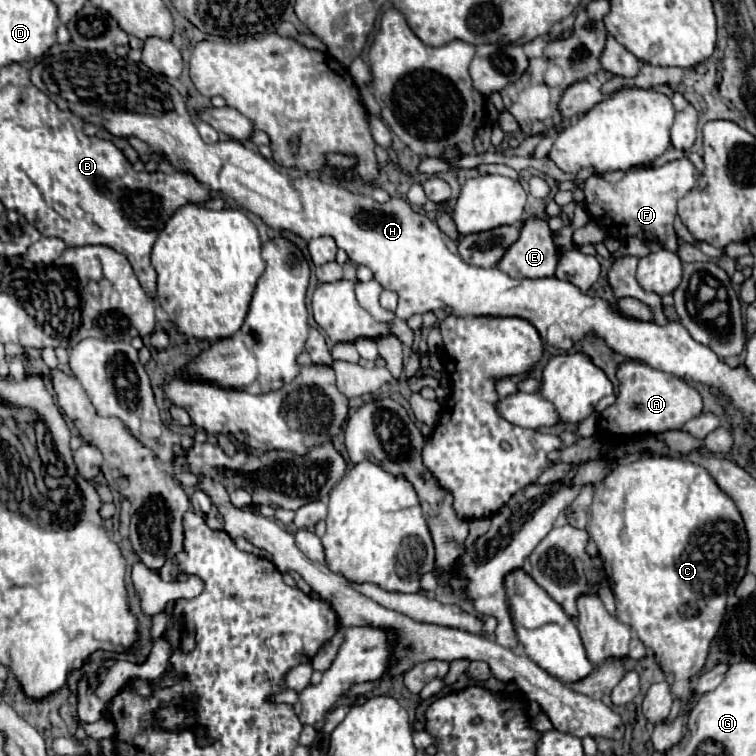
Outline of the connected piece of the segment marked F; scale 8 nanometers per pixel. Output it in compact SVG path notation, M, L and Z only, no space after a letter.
M679 158L659 168L627 172L619 182L607 182L599 176L589 176L585 182L585 210L589 218L605 230L607 236L633 236L649 246L655 244L675 252L681 244L673 228L677 216L677 202L697 184L697 178L699 172L689 162L689 158Z

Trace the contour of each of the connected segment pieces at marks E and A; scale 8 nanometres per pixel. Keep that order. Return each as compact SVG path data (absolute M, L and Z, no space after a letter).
M529 218L517 244L505 252L497 268L511 278L549 278L557 268L557 246L553 244L551 230L545 220Z
M621 362L617 368L619 394L613 406L605 408L599 416L597 432L601 438L659 434L667 430L681 430L685 422L697 418L703 412L703 398L697 388L683 378L651 368L645 362Z

